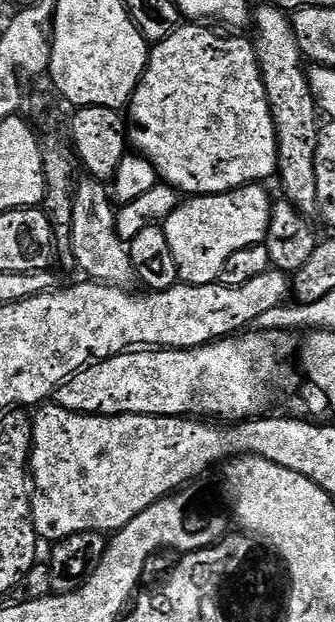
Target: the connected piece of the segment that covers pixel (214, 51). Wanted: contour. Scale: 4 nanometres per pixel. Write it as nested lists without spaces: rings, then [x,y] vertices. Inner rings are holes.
[[[181,25],[166,41],[155,44],[149,50],[144,76],[126,108],[130,120],[126,134],[131,146],[152,164],[163,182],[188,197],[226,195],[239,187],[263,184],[263,179],[277,174],[276,126],[262,85],[255,46],[239,39],[236,33],[216,36],[208,27],[211,26]]]

